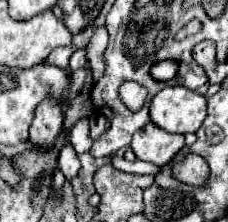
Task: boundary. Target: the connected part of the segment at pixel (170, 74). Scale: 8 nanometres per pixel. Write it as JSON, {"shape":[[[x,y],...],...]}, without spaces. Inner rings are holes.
{"shape":[[[166,60],[166,62],[156,62],[152,68],[150,68],[150,74],[152,74],[152,78],[154,80],[172,80],[174,76],[176,76],[176,72],[178,72],[178,64],[176,62],[170,62],[170,60]]]}

